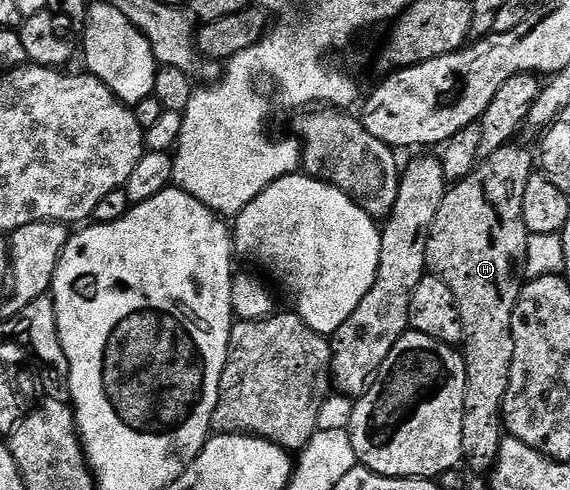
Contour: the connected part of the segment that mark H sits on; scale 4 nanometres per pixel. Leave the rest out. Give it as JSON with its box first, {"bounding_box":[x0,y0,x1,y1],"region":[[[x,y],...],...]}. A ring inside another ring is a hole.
{"bounding_box":[426,145,536,473],"region":[[[519,145],[501,147],[496,149],[496,153],[485,156],[474,168],[473,173],[464,177],[460,182],[453,184],[447,190],[444,201],[436,213],[436,221],[432,221],[432,233],[428,237],[428,249],[426,250],[426,266],[429,274],[440,277],[448,289],[452,289],[452,297],[456,297],[460,317],[464,325],[464,358],[466,360],[466,408],[464,409],[464,441],[462,442],[462,457],[465,466],[470,466],[474,471],[483,471],[489,473],[494,470],[494,462],[498,459],[500,445],[504,438],[504,424],[502,422],[502,406],[504,397],[508,393],[508,381],[510,380],[510,366],[514,356],[514,338],[512,337],[512,313],[516,309],[516,301],[520,297],[524,286],[523,267],[526,262],[526,241],[528,232],[524,225],[524,188],[528,186],[531,175],[536,171],[536,159],[529,155],[524,148]]]}

